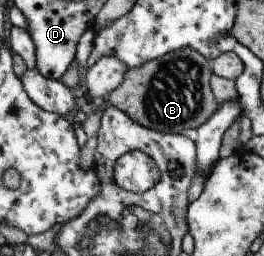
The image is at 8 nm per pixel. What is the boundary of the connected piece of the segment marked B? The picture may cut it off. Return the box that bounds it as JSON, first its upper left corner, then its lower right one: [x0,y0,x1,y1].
[109,48,218,135]

